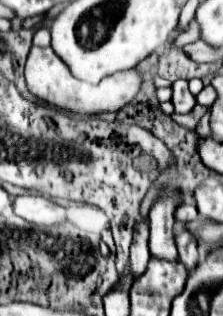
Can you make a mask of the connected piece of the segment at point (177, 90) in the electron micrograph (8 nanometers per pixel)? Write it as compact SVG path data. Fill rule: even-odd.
M176 80L174 84L172 84L172 104L174 104L174 112L176 114L188 114L192 108L194 108L194 104L196 104L196 100L194 100L194 96L190 94L190 90L188 90L188 82L186 80Z

